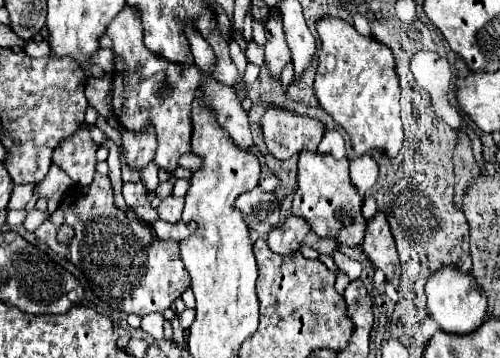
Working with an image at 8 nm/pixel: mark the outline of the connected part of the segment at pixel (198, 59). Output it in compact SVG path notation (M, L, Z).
M192 24L186 26L186 38L192 46L192 54L194 54L194 62L198 68L202 68L206 74L210 74L210 68L214 66L214 54L210 44L196 32L196 28Z

